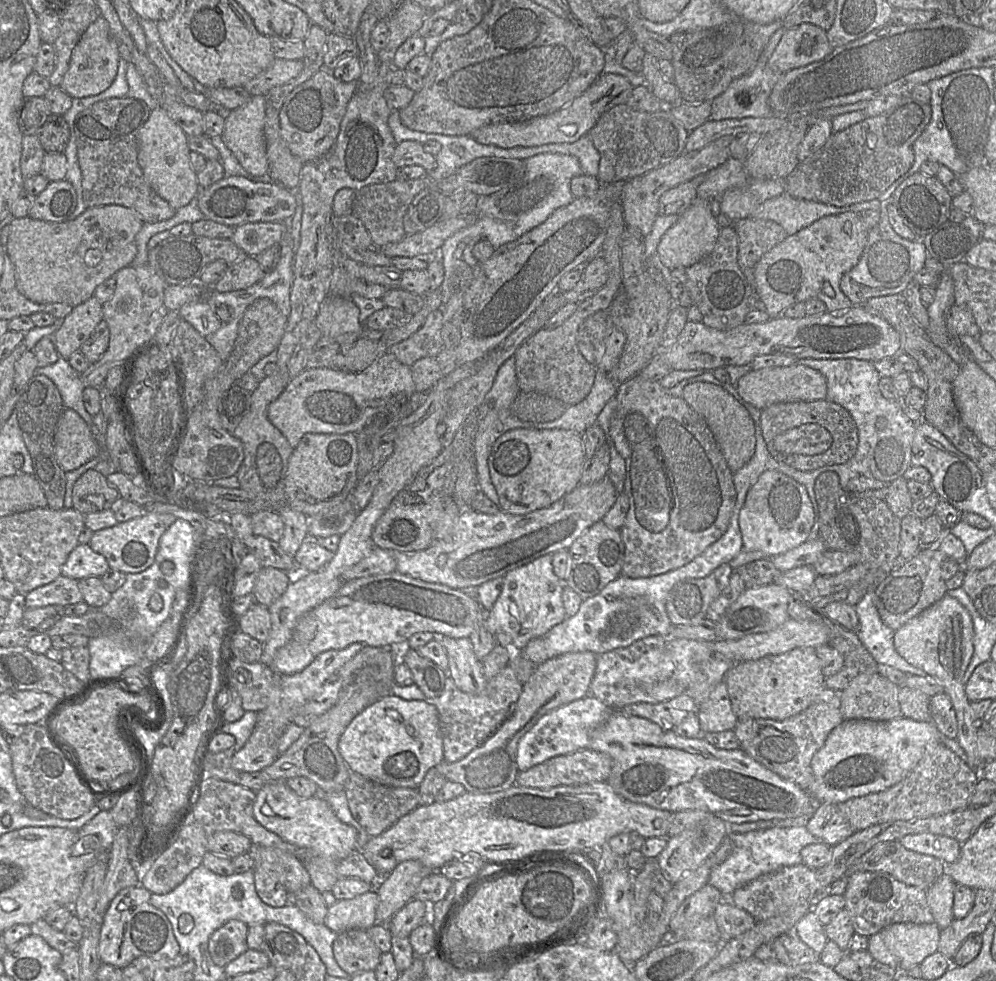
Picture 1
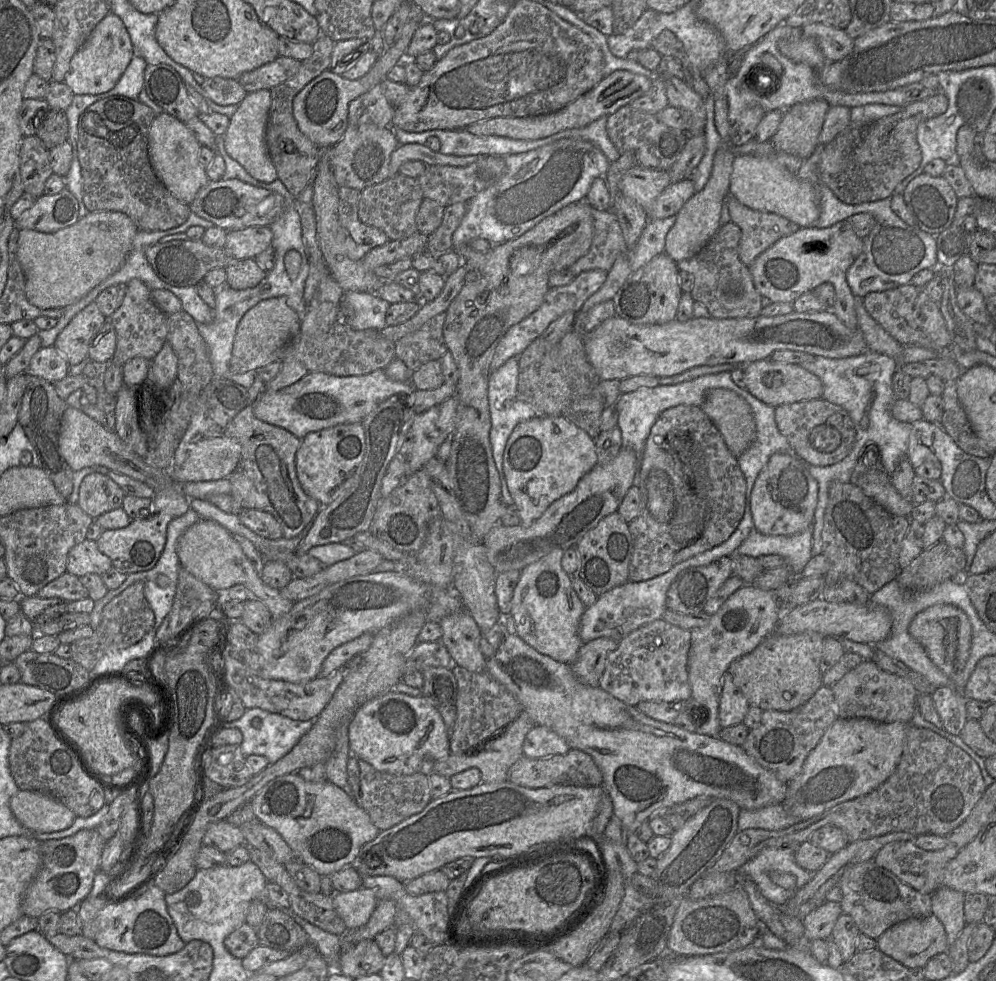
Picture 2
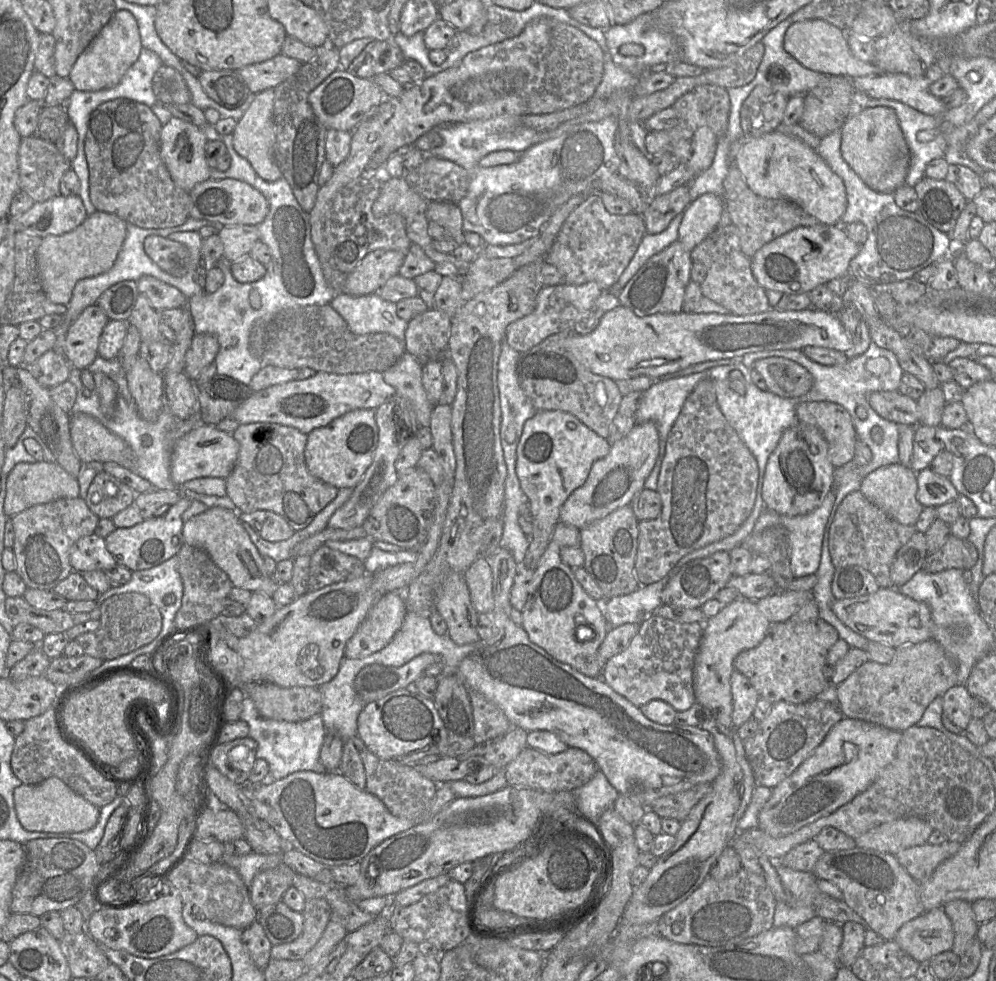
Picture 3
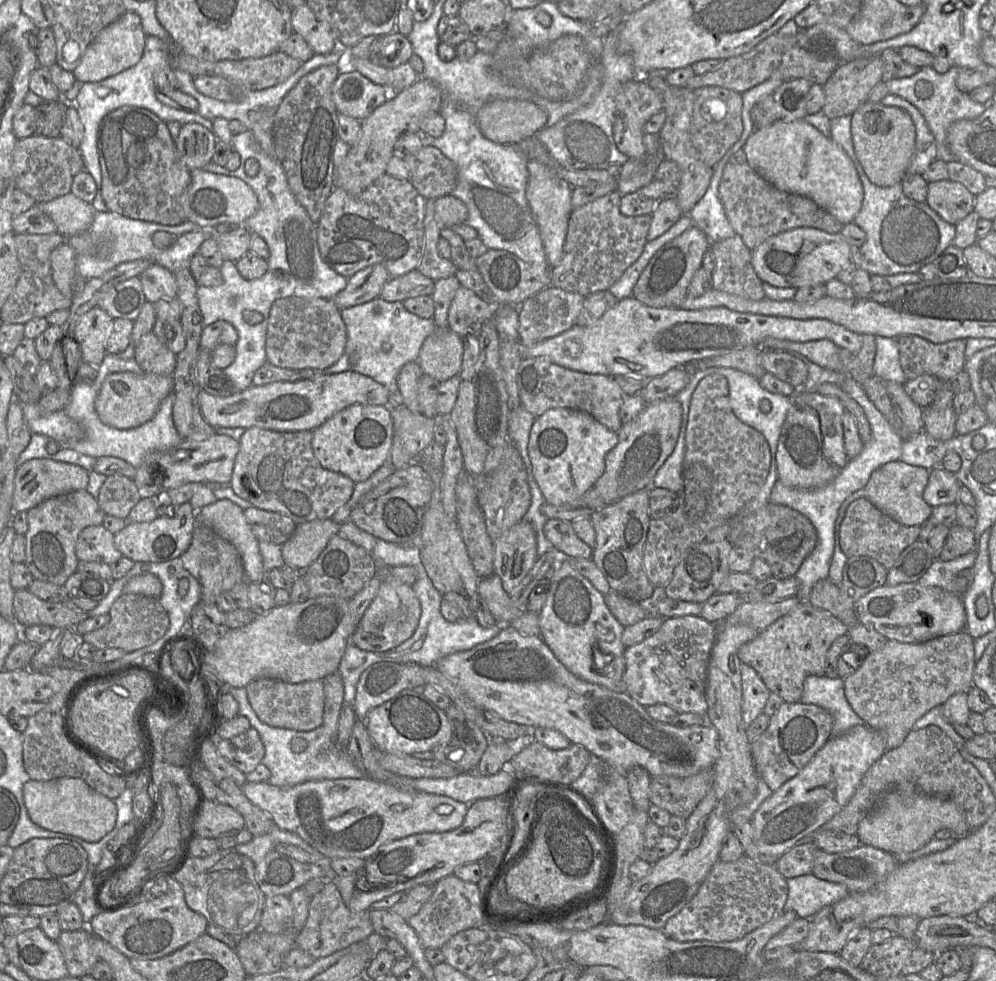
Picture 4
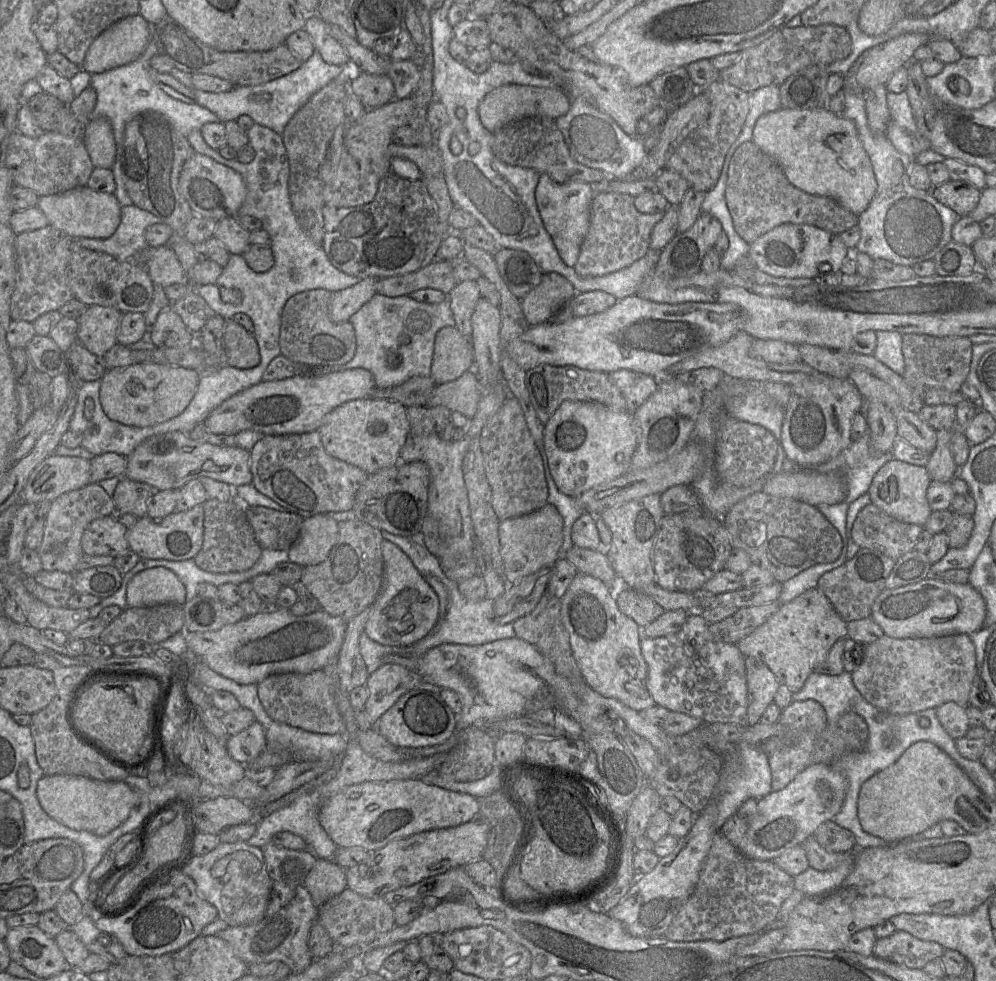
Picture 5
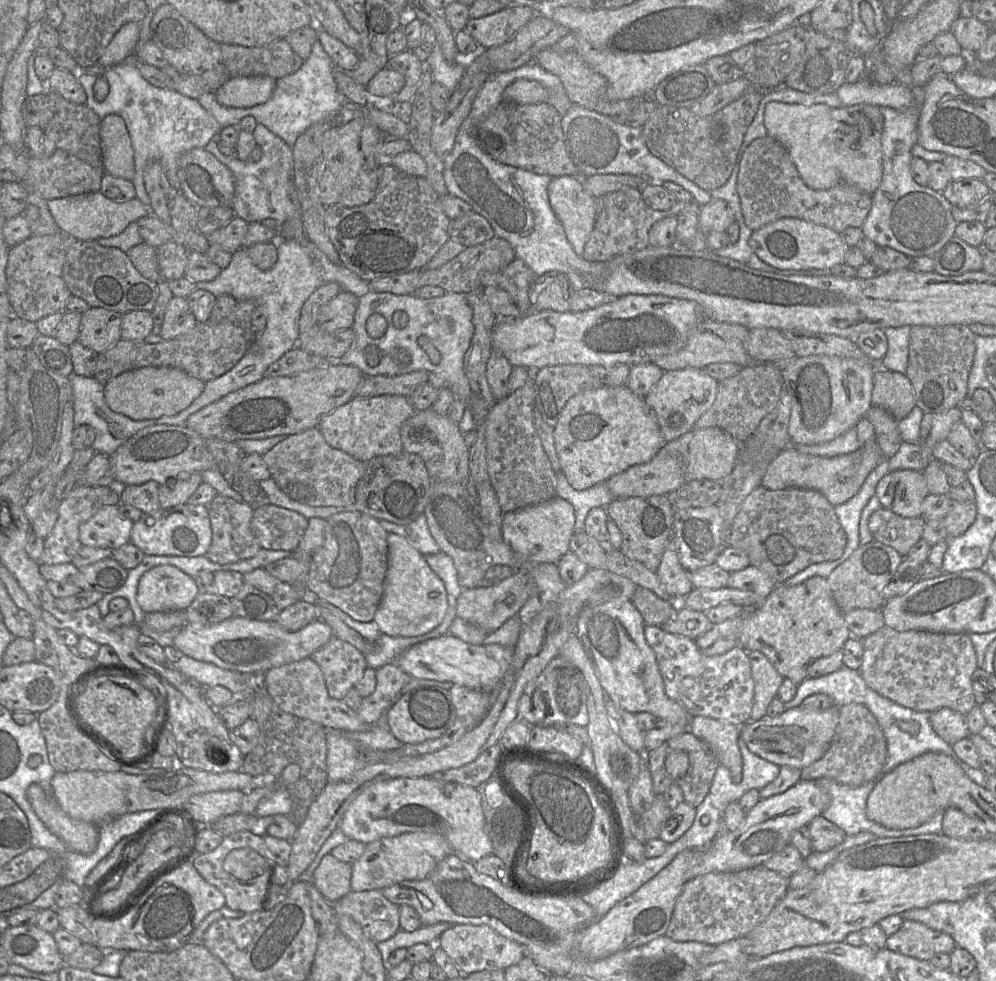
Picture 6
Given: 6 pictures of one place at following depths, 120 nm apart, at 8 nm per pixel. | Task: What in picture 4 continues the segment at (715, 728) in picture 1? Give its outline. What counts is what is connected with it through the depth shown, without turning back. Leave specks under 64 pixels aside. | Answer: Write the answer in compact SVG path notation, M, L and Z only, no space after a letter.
M741 664L742 723L745 729L759 716L771 692L752 667Z

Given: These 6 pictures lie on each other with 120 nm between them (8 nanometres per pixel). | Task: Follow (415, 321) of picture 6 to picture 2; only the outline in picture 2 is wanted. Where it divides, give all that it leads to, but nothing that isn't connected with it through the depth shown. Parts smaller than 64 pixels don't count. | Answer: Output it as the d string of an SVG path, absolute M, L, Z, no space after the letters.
M345 292L342 305L346 310L342 321L355 330L380 331L387 327L386 312L391 304L379 297L377 292Z

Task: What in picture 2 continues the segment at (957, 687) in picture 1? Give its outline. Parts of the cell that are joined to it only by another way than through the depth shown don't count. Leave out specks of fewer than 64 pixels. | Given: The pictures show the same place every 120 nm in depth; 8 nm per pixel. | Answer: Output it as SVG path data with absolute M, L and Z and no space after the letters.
M936 604L919 612L911 621L908 632L924 647L930 660L951 678L953 685L954 676L964 668L971 648L971 624L967 615L953 605Z

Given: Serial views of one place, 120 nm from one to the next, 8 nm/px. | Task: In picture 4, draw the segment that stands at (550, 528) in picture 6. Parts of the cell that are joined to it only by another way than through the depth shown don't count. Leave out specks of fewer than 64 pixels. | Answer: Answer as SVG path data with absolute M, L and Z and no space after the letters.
M521 520L494 541L494 573L508 593L520 584L538 557L535 531Z

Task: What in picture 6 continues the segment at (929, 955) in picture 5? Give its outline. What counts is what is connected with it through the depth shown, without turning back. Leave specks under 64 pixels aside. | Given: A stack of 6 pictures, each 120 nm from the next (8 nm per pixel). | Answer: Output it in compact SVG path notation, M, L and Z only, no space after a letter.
M905 920L897 932L887 937L885 947L899 954L929 961L938 953L951 953L957 945L947 933L917 921Z

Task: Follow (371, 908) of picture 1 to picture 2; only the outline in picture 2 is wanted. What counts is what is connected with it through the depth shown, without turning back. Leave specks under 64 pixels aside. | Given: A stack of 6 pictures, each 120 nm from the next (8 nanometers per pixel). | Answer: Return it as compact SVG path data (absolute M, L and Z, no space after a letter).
M363 886L357 890L336 893L333 897L334 909L348 930L366 924L377 902L375 891Z

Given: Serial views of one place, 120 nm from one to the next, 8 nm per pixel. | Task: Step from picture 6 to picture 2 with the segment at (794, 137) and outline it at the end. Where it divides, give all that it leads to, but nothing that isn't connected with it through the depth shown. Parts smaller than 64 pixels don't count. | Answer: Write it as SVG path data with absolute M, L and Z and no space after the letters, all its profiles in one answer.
M739 155L732 164L729 195L753 210L778 214L799 227L814 227L820 216L815 186L798 179L774 157Z

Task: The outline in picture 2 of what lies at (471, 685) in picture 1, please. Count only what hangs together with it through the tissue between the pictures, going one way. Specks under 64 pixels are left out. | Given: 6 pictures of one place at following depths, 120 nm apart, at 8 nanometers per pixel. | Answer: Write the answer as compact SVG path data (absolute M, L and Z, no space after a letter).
M462 607L457 612L442 618L439 624L442 630L440 642L447 649L453 663L471 672L484 671L486 658L480 649L481 631L471 614Z

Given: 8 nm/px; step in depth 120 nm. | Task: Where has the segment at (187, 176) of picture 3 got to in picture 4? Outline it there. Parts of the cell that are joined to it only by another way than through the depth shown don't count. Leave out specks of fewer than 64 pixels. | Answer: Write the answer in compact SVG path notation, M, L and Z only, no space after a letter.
M190 122L182 125L175 145L180 161L192 171L205 168L211 162L217 141L212 130Z

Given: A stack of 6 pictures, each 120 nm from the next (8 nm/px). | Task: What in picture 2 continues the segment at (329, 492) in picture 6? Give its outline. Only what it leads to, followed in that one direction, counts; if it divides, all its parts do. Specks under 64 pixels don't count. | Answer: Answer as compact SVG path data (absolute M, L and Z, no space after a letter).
M246 405L226 426L226 432L241 445L240 460L230 475L231 495L238 501L242 509L257 509L270 513L280 524L283 538L298 536L320 511L320 504L308 496L302 489L296 473L295 456L301 439L289 431L271 425L255 417L253 405Z

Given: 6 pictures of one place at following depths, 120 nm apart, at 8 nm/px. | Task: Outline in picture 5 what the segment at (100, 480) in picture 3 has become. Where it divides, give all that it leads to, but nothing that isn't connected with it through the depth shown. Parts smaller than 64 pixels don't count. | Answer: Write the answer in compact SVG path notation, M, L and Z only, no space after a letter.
M122 476L114 490L112 500L115 509L136 516L146 516L148 500L155 490L152 486Z

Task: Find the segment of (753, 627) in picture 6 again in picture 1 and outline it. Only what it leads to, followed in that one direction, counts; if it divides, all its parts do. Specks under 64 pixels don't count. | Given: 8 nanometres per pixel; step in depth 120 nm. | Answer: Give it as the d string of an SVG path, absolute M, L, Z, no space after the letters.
M795 648L779 655L738 662L724 678L732 710L738 719L785 720L807 709L824 689L825 677L814 648Z

